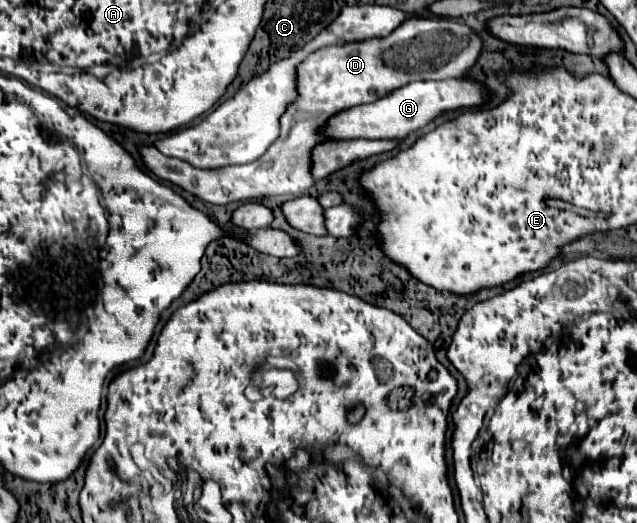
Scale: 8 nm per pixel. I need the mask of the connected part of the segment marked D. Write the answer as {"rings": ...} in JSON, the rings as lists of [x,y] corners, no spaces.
{"rings":[[[409,18],[409,20],[405,20],[405,24],[397,26],[397,30],[393,30],[389,36],[367,38],[361,42],[349,42],[345,46],[327,46],[327,48],[321,48],[319,52],[309,54],[307,60],[303,60],[297,66],[297,100],[293,104],[289,104],[289,108],[281,116],[281,134],[259,160],[245,164],[245,166],[223,166],[223,168],[215,168],[215,170],[201,170],[201,168],[195,168],[195,166],[181,162],[177,158],[167,158],[161,152],[157,152],[157,148],[153,148],[153,146],[141,146],[139,154],[145,162],[145,166],[157,178],[167,180],[175,186],[181,186],[183,190],[191,192],[193,196],[197,196],[205,202],[217,204],[217,206],[225,206],[229,202],[263,198],[263,196],[279,196],[279,194],[301,196],[305,190],[309,190],[309,186],[315,184],[315,180],[311,178],[311,172],[309,172],[311,148],[323,142],[319,130],[325,124],[325,120],[329,120],[329,116],[337,114],[339,110],[351,108],[351,106],[375,102],[375,100],[383,98],[385,94],[389,94],[391,90],[401,88],[401,86],[415,82],[415,80],[459,78],[475,64],[479,52],[481,52],[481,38],[465,24],[457,24],[457,22],[447,20],[447,18]]]}

